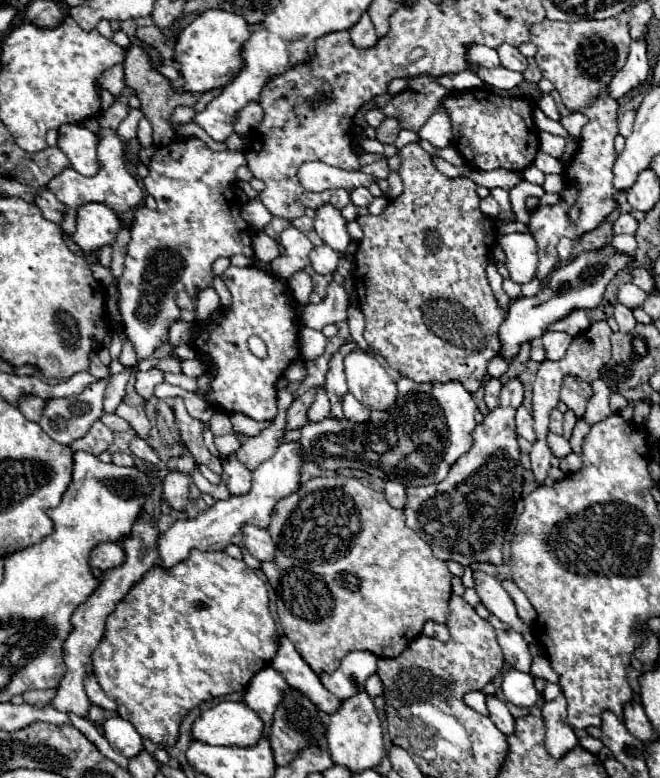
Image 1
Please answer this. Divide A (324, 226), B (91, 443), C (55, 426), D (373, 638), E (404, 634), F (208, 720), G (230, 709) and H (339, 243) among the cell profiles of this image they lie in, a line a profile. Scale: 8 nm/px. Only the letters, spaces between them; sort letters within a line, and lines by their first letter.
A H
B
C
D E
F G

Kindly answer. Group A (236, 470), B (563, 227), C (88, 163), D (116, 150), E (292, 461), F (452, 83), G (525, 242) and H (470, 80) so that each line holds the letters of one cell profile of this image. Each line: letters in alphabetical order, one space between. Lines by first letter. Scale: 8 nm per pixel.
A
B
C
D
E
F H
G

